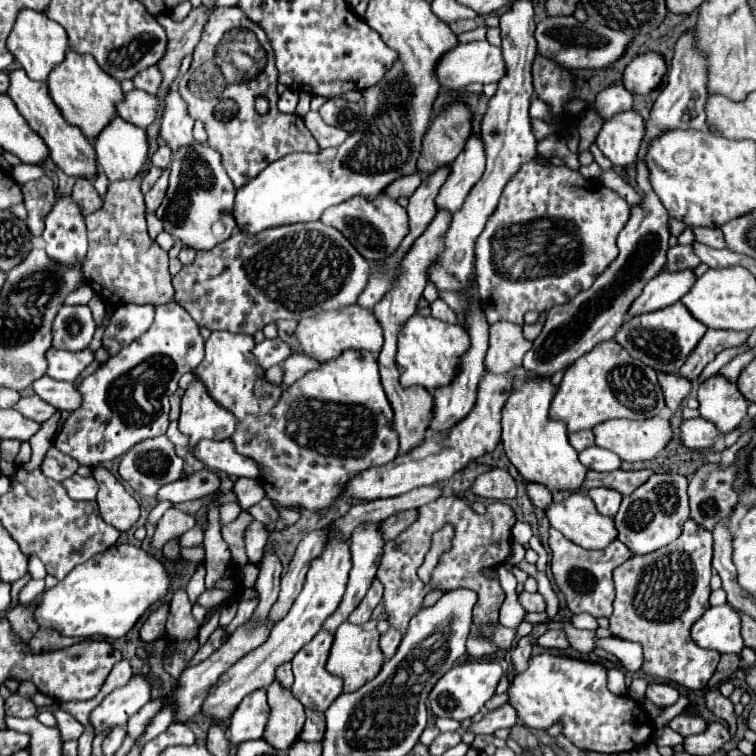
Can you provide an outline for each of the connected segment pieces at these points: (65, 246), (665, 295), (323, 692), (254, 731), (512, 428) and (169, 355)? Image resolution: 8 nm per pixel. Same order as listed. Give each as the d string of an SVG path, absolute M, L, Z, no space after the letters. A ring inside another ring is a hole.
M62 198L54 204L46 218L42 238L46 242L46 254L58 262L72 264L86 256L86 226L72 198Z
M688 268L678 270L678 272L662 270L658 276L654 276L644 286L642 294L634 300L628 314L636 316L636 314L644 314L650 310L660 310L664 306L670 306L670 304L678 302L684 294L688 294L690 288L694 286L694 282L696 282L696 276Z
M318 632L304 648L298 650L298 654L292 658L292 672L294 672L294 684L292 684L292 696L310 710L316 712L326 712L330 708L330 704L342 694L342 680L328 674L324 664L328 660L328 652L332 646L334 636L330 636L328 632Z
M266 690L252 692L242 700L242 704L234 710L228 726L228 736L232 744L242 744L248 740L262 738L264 726L268 722L268 704L266 704Z
M524 368L514 372L514 390L502 410L502 446L510 464L526 482L542 484L550 492L574 492L588 474L588 468L578 460L578 452L568 442L566 424L550 422L548 408L554 396L550 380L536 380Z
M176 302L156 306L154 324L78 384L82 408L70 412L54 446L78 460L78 464L92 468L100 462L120 458L138 440L166 434L168 398L178 390L180 376L194 372L202 356L204 338L192 316Z

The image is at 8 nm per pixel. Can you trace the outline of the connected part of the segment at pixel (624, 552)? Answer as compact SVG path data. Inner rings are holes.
M550 528L550 548L552 548L552 574L554 574L558 588L566 596L568 608L574 614L588 612L596 618L602 618L602 616L610 618L612 602L614 602L612 570L632 556L630 548L626 548L626 544L622 544L620 540L614 540L614 544L610 544L604 550L584 550L572 544L570 540L566 540L554 528Z

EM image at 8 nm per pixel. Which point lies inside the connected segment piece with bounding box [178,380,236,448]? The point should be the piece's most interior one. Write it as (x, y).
(201, 419)

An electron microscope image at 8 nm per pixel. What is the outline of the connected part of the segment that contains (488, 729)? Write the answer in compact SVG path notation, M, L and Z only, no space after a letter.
M502 704L500 708L486 712L478 724L470 724L468 730L476 734L494 734L498 728L512 728L518 722L516 708L512 704Z

